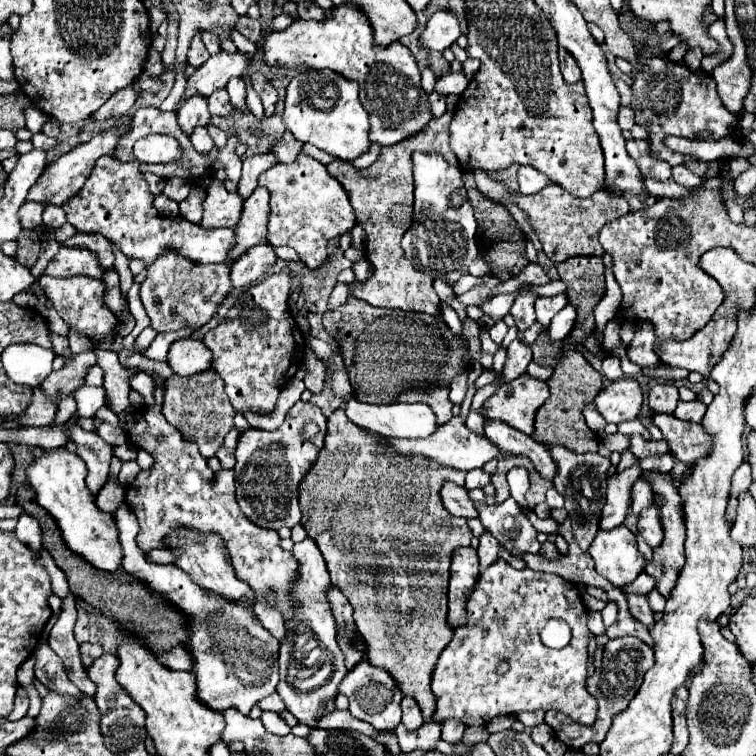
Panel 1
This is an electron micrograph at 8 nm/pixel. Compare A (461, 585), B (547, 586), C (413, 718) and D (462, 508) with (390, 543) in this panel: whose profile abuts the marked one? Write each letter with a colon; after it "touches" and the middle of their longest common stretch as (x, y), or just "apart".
A: touches (448, 584)
B: touches (432, 672)
C: touches (418, 706)
D: touches (442, 502)

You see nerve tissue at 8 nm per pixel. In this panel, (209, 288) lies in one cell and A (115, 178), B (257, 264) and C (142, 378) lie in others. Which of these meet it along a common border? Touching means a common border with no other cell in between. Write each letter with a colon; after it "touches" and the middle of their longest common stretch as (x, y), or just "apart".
A: touches (185, 256)
B: touches (230, 277)
C: apart

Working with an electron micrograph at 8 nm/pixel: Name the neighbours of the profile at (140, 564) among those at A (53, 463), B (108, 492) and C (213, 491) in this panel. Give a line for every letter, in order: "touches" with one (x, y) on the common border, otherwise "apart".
A: touches (118, 540)
B: touches (118, 508)
C: touches (137, 527)

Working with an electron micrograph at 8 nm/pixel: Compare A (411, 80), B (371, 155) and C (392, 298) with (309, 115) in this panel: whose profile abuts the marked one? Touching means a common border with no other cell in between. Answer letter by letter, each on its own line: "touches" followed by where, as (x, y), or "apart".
A: touches (357, 92)
B: touches (362, 153)
C: touches (343, 159)

